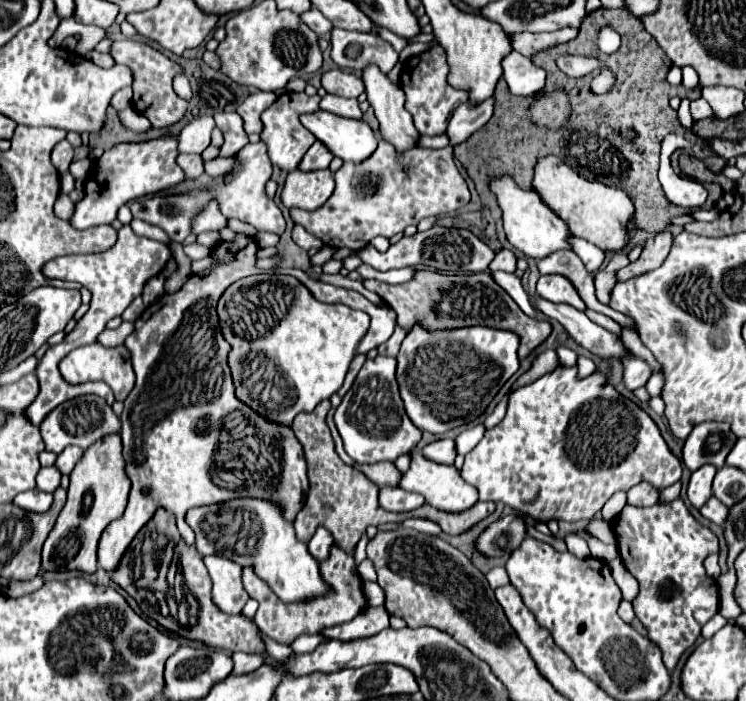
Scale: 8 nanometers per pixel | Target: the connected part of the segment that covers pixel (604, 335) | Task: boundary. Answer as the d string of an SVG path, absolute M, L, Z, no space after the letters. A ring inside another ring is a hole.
M535 295L533 299L533 305L543 313L547 315L549 319L553 321L559 321L567 333L585 349L589 349L591 353L599 355L599 357L625 357L625 353L629 353L623 343L619 341L617 335L605 331L603 327L595 325L583 311L575 309L575 307L569 307L565 303L551 303L551 301L545 301L543 297Z

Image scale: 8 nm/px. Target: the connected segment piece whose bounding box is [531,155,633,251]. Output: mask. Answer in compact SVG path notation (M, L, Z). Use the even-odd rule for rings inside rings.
M553 155L537 159L531 189L541 195L541 201L545 201L545 205L549 205L557 217L565 219L573 235L585 237L603 251L621 251L627 245L627 223L633 217L633 203L625 191L599 181L583 179L569 165L565 165L561 157Z

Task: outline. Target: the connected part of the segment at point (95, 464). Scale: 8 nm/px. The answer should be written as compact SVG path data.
M109 435L101 441L95 441L89 449L83 451L83 457L69 475L67 503L59 513L59 519L49 533L43 545L43 571L65 571L79 569L85 573L95 573L97 569L97 543L103 529L123 515L127 505L127 495L131 481L125 473L125 459L121 455L121 435Z

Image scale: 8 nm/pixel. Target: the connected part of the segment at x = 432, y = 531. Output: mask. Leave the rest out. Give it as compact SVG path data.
M407 519L403 523L403 527L411 527L411 529L417 529L421 533L427 533L427 535L439 535L441 533L441 527L433 521L427 521L427 519Z

